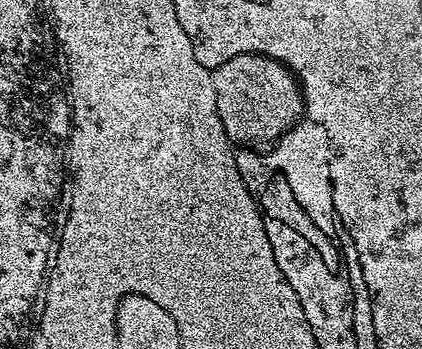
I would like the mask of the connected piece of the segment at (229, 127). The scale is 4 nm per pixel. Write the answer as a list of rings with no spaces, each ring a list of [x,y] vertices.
[[[257,53],[236,55],[212,69],[212,73],[216,110],[223,122],[224,132],[236,145],[249,148],[272,145],[282,138],[304,113],[304,100],[296,76],[285,64],[269,56]]]

